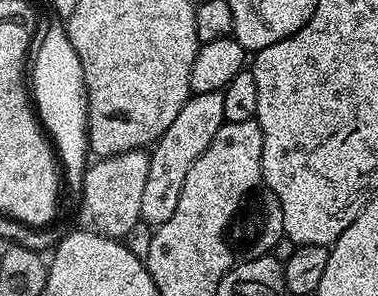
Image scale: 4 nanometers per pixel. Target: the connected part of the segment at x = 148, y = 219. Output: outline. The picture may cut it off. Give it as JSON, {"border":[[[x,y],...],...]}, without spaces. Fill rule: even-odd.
{"border":[[[198,94],[189,97],[188,102],[174,116],[174,121],[158,140],[158,144],[147,155],[142,178],[142,193],[138,220],[148,230],[162,228],[170,216],[174,216],[174,208],[178,208],[178,196],[182,192],[182,180],[186,180],[186,172],[194,165],[194,160],[210,148],[214,136],[225,127],[222,120],[222,104],[219,97],[210,94]]]}

